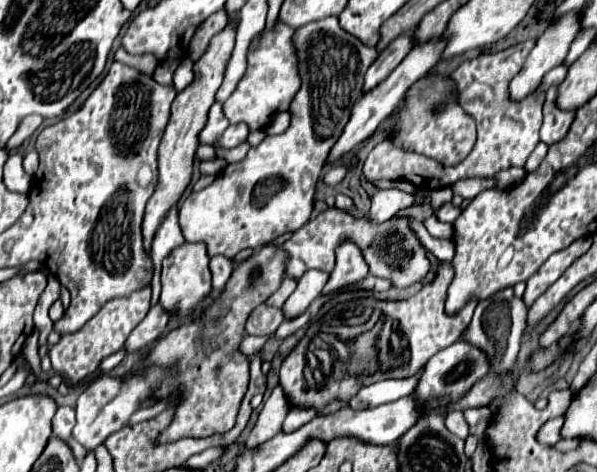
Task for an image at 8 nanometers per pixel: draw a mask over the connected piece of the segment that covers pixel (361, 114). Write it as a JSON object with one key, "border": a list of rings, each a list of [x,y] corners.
{"border":[[[440,40],[434,42],[426,42],[422,46],[414,46],[410,50],[410,54],[402,60],[402,64],[388,76],[388,80],[384,80],[384,84],[376,86],[372,92],[366,92],[358,102],[356,108],[352,108],[350,120],[344,126],[342,136],[338,138],[338,142],[332,146],[330,150],[330,158],[326,160],[326,164],[332,164],[336,160],[340,160],[344,154],[348,154],[354,146],[358,146],[360,142],[364,142],[368,136],[372,136],[376,132],[376,128],[380,126],[380,122],[392,114],[392,110],[400,104],[400,100],[404,98],[404,92],[408,90],[410,84],[414,84],[418,78],[422,78],[428,70],[432,70],[436,66],[436,62],[440,60]]]}

